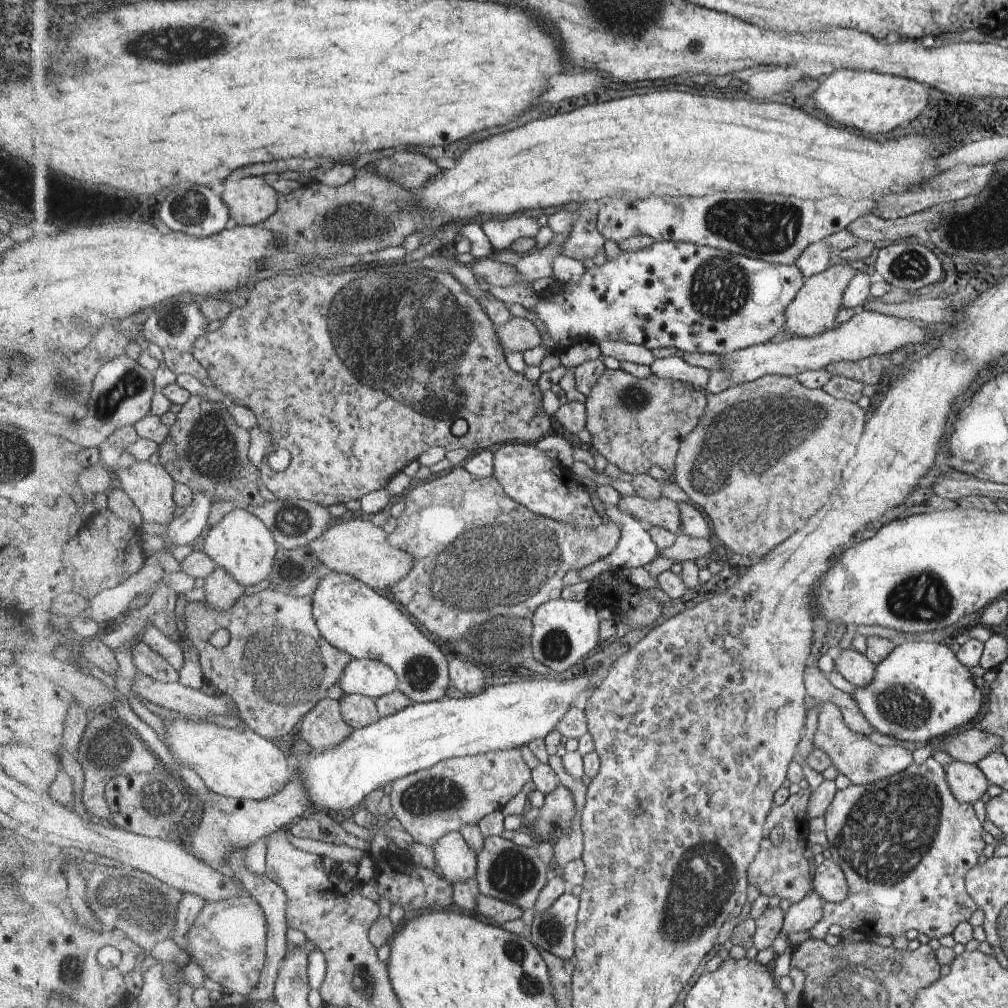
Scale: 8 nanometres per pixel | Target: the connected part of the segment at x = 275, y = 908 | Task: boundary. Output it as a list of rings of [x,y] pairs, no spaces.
[[[247,847],[244,849],[237,849],[230,854],[230,860],[236,860],[234,867],[231,866],[236,878],[243,884],[248,894],[253,897],[265,911],[268,920],[268,955],[266,968],[262,972],[262,978],[258,982],[258,985],[250,992],[249,998],[251,1000],[262,1000],[265,1004],[271,1004],[274,1002],[274,990],[278,979],[278,972],[282,966],[282,962],[286,960],[288,954],[287,944],[291,939],[291,928],[288,925],[288,913],[287,913],[287,893],[286,890],[278,883],[273,882],[265,875],[258,875],[255,871],[252,871],[248,864],[245,864],[243,858],[247,856]]]

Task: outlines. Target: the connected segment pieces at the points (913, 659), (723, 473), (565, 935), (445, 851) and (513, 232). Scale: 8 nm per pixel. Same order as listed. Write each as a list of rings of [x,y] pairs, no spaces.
[[[906,641],[894,646],[891,649],[891,652],[889,652],[889,654],[885,656],[878,665],[876,665],[876,673],[873,680],[867,686],[856,687],[854,690],[854,699],[857,701],[862,713],[871,723],[871,726],[873,726],[875,731],[879,731],[879,734],[890,735],[895,739],[907,742],[919,742],[919,744],[922,745],[926,744],[930,738],[941,738],[941,736],[943,736],[943,732],[945,732],[945,734],[949,734],[951,730],[955,730],[955,728],[959,728],[959,726],[969,724],[969,722],[979,714],[979,710],[981,710],[981,693],[977,688],[975,688],[975,684],[971,684],[971,674],[969,674],[969,670],[967,670],[965,666],[961,666],[961,664],[959,664],[959,659],[955,658],[955,656],[951,654],[951,650],[947,648],[947,642],[936,643]]]
[[[767,375],[743,384],[730,385],[721,393],[716,395],[708,395],[708,405],[706,413],[702,416],[702,420],[695,427],[695,430],[688,434],[685,441],[682,442],[678,457],[676,460],[676,472],[673,479],[678,486],[686,492],[686,494],[704,510],[710,518],[713,525],[713,538],[716,542],[720,542],[725,547],[729,547],[733,552],[741,556],[759,556],[763,558],[768,555],[775,547],[782,545],[787,538],[791,538],[795,532],[799,532],[801,528],[805,528],[805,524],[825,506],[827,496],[831,498],[833,490],[835,490],[835,480],[839,478],[839,472],[843,472],[849,464],[849,456],[853,456],[857,452],[858,444],[862,439],[869,412],[863,410],[856,403],[835,398],[823,389],[810,389],[803,386],[802,382],[796,377],[784,377],[781,375]]]
[[[567,892],[546,911],[536,912],[527,931],[529,939],[541,951],[575,960],[580,902],[581,898]]]
[[[453,831],[437,842],[438,873],[449,882],[476,878],[478,852],[466,841],[465,832]]]
[[[521,212],[517,215],[508,217],[506,220],[486,219],[482,227],[487,233],[495,250],[509,250],[510,246],[521,237],[535,237],[539,232],[537,217]]]

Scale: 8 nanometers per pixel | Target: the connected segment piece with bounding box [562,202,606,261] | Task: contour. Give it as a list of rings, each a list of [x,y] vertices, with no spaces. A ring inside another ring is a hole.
[[[581,202],[574,230],[562,247],[562,254],[580,261],[595,258],[605,248],[605,239],[598,229],[597,212],[591,212],[586,202]]]

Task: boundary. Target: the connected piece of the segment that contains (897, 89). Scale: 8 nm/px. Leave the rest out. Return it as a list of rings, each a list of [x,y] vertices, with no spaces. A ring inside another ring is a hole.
[[[839,69],[811,94],[814,106],[841,126],[865,136],[879,136],[911,122],[927,106],[927,85],[887,73]]]

